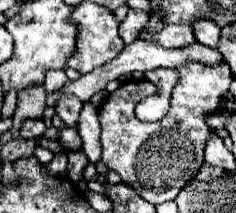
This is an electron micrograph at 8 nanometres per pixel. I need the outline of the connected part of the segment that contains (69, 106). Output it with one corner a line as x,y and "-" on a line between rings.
64,95
64,97
58,99
54,109
56,109
56,115
64,121
66,127
76,127
78,115
80,115
80,109
82,109
82,101
78,101
78,97

